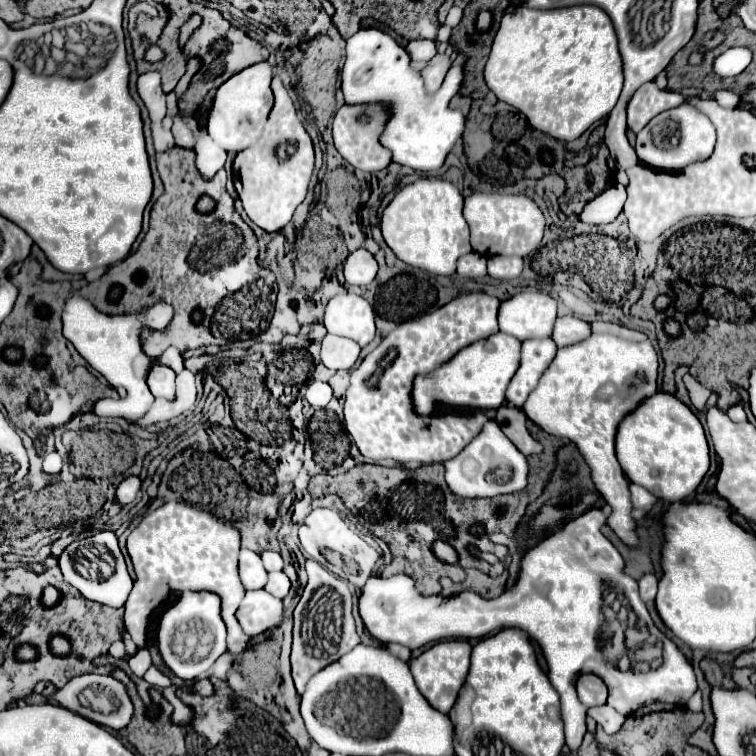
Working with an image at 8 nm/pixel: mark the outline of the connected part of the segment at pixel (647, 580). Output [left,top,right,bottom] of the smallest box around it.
[639,574,657,602]

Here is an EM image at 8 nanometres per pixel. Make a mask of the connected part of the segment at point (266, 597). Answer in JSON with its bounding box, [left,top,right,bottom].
[235,590,283,636]

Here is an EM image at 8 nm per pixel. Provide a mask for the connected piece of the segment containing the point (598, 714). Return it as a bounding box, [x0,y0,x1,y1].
[587,704,625,734]

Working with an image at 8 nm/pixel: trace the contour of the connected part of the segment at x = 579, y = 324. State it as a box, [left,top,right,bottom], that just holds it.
[551,316,591,348]

